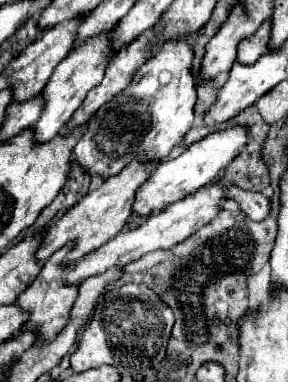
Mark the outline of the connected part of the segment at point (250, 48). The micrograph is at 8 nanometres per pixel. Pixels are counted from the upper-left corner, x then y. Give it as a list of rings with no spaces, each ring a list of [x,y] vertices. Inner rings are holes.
[[[265,21],[251,37],[243,39],[237,45],[237,61],[251,65],[255,63],[265,51],[267,51],[267,39],[269,39],[269,31],[271,31],[271,21]]]

